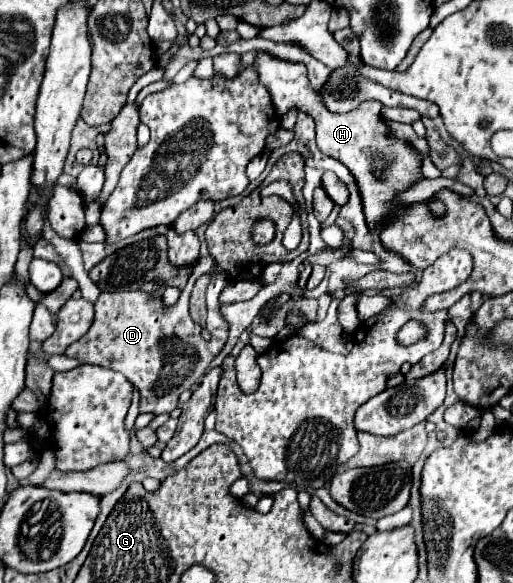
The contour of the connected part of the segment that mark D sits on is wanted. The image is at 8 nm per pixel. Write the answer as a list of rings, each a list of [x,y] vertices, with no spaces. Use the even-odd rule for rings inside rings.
[[[199,257],[197,267],[193,269],[187,287],[181,293],[181,299],[175,305],[165,305],[163,299],[155,299],[151,293],[145,291],[115,291],[115,293],[101,293],[97,303],[95,303],[95,321],[91,329],[69,349],[65,351],[67,357],[73,357],[81,363],[93,363],[93,365],[105,365],[115,371],[121,371],[141,393],[141,403],[139,403],[139,413],[169,413],[177,407],[179,395],[185,389],[191,389],[209,369],[209,363],[213,357],[223,349],[227,341],[227,323],[219,313],[219,293],[223,287],[229,283],[229,277],[217,269],[217,261],[211,257]],[[199,277],[209,277],[209,287],[207,287],[207,321],[203,325],[195,323],[189,313],[189,295],[193,285],[197,283]]]

